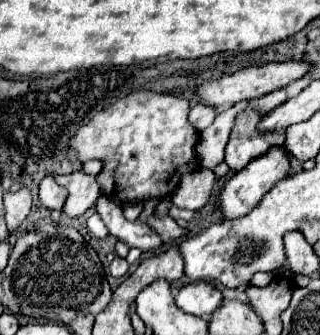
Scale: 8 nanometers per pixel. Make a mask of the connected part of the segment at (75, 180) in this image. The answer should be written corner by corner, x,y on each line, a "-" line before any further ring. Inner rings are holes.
81,169
69,173
69,175
55,175
57,183
67,187
69,197
65,201
63,213
69,217
79,217
83,215
87,209
91,209
95,205
95,201
101,195
101,187
97,183
97,177
83,173

